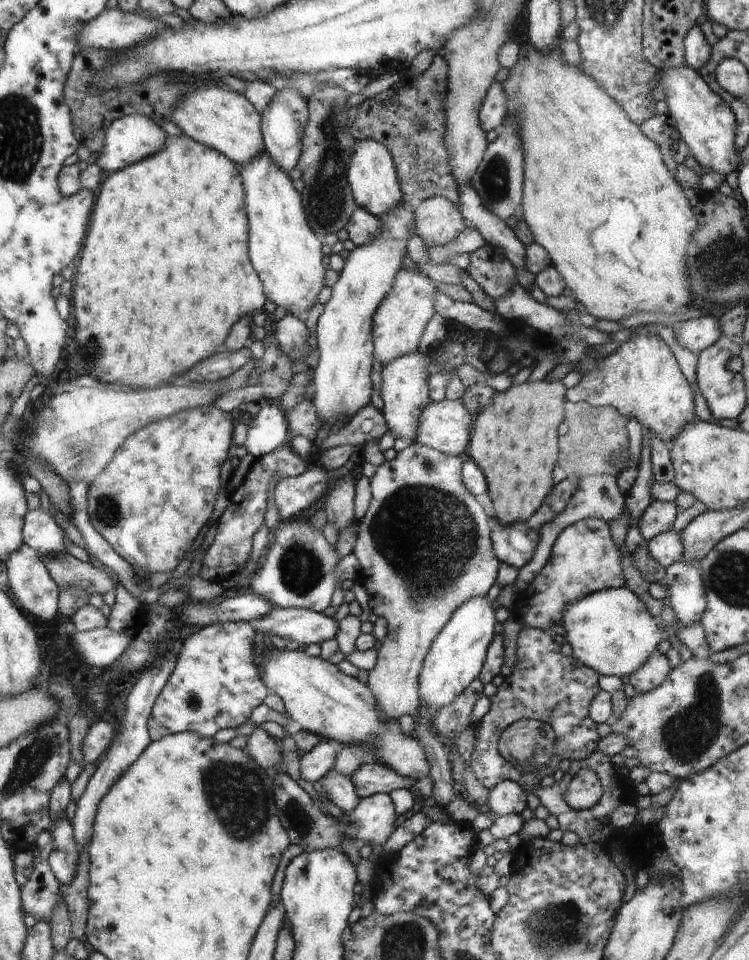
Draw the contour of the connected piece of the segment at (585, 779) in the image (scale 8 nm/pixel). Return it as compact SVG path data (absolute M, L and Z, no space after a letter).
M589 768L577 772L567 786L567 801L576 810L592 808L602 795L601 777Z

